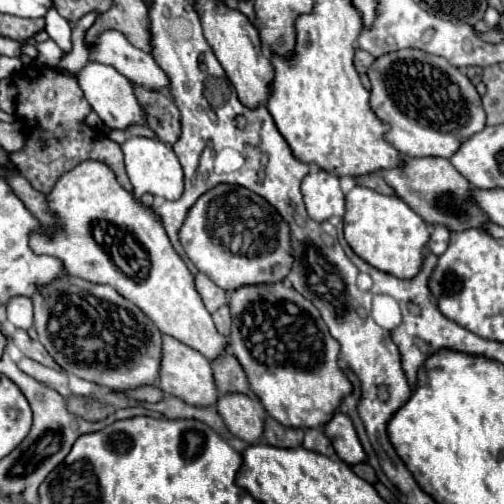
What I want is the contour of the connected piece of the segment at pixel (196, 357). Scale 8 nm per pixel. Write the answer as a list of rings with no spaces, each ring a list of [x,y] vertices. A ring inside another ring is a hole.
[[[163,336],[163,360],[161,360],[161,378],[159,378],[159,388],[163,388],[165,394],[177,396],[183,402],[191,406],[201,406],[209,408],[215,406],[219,400],[219,392],[215,386],[213,378],[213,366],[205,356],[201,356],[197,350],[181,344],[179,340],[171,336]]]

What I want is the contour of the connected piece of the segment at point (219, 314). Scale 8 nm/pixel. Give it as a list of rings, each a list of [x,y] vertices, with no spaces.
[[[229,306],[219,308],[219,310],[213,314],[213,320],[215,320],[217,330],[219,330],[223,336],[229,336],[229,332],[231,332],[231,312],[229,312]]]

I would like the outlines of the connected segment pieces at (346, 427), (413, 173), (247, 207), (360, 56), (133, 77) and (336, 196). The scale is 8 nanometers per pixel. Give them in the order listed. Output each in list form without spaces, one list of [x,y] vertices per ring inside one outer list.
[[[337,412],[333,416],[333,420],[329,424],[325,424],[325,434],[329,436],[337,456],[349,464],[349,466],[355,466],[355,464],[361,464],[365,462],[365,450],[357,438],[357,432],[353,428],[353,422],[349,416],[345,416],[343,412]]]
[[[405,158],[403,168],[395,168],[389,172],[381,172],[389,186],[395,188],[397,196],[405,200],[411,210],[415,210],[429,226],[439,224],[449,232],[463,230],[485,230],[485,224],[491,224],[489,216],[481,210],[481,206],[473,200],[471,184],[453,168],[453,164],[445,158]]]
[[[219,184],[205,192],[197,204],[189,210],[189,216],[179,232],[181,244],[191,258],[191,262],[199,268],[199,272],[207,274],[219,288],[225,292],[239,290],[243,286],[261,286],[275,284],[287,278],[293,266],[293,246],[291,246],[291,228],[289,222],[281,218],[281,214],[259,194],[231,184]]]
[[[365,50],[355,52],[355,68],[357,68],[359,74],[367,74],[367,70],[373,62],[375,62],[375,58],[369,56],[369,52],[365,52]]]
[[[107,30],[99,36],[97,44],[91,48],[89,58],[93,62],[109,64],[133,84],[143,86],[147,90],[163,92],[169,90],[169,78],[159,68],[155,58],[139,48],[135,48],[121,32]]]
[[[315,170],[307,174],[301,182],[301,194],[307,212],[315,222],[345,214],[345,196],[335,174],[329,174],[325,170]]]

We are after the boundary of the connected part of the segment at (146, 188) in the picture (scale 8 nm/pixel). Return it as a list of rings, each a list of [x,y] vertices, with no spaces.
[[[133,136],[121,148],[125,154],[125,168],[127,168],[127,176],[131,180],[135,198],[141,198],[145,192],[151,192],[165,200],[179,200],[183,196],[183,190],[185,190],[183,168],[169,146],[165,146],[161,140]]]

